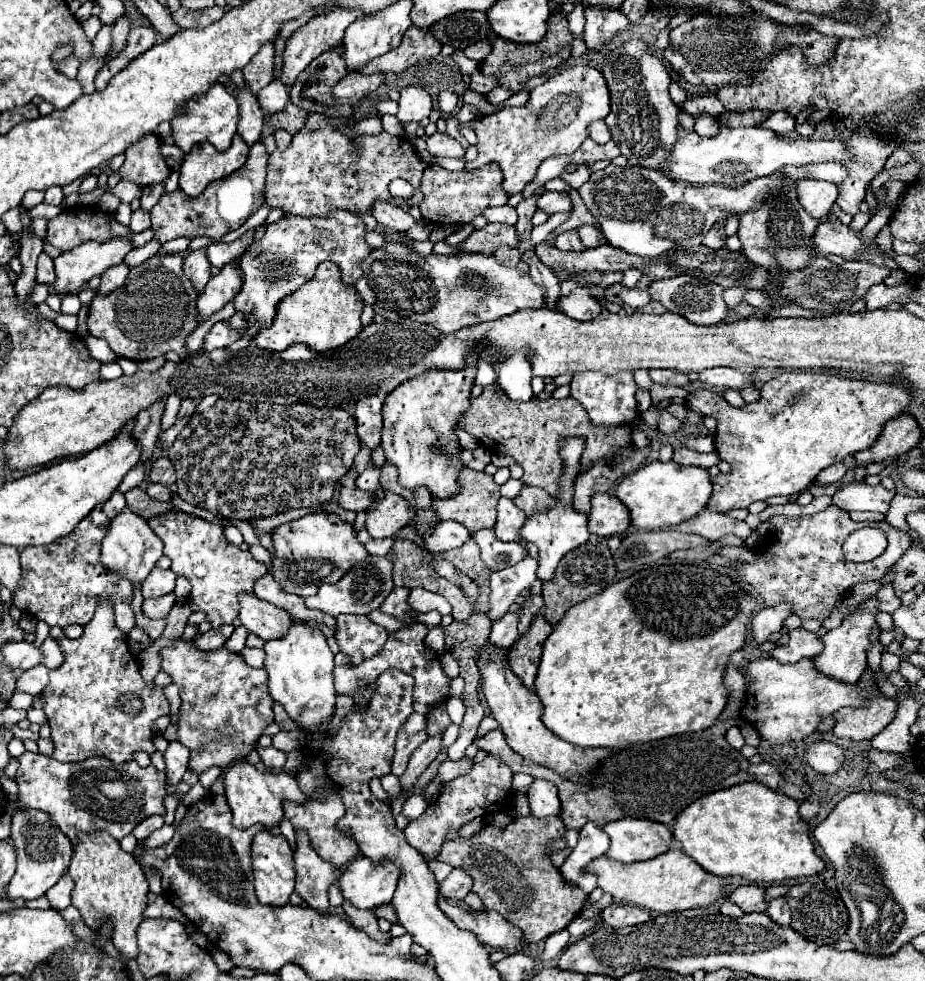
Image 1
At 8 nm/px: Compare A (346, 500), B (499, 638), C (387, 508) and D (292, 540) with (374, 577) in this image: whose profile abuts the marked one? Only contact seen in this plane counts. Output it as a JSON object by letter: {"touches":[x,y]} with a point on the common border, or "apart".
{"A":"apart","B":"apart","C":"apart","D":{"touches":[338,580]}}

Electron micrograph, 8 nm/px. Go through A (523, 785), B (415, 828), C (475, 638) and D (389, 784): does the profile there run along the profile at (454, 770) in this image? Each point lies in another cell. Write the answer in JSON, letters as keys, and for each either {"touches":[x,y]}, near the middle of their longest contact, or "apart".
{"A":"apart","B":{"touches":[459,775]},"C":{"touches":[455,759]},"D":"apart"}

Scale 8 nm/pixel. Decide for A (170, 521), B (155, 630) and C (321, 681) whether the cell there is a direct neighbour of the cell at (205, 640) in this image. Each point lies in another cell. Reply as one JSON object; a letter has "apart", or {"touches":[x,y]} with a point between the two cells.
{"A":{"touches":[222,625]},"B":"apart","C":"apart"}

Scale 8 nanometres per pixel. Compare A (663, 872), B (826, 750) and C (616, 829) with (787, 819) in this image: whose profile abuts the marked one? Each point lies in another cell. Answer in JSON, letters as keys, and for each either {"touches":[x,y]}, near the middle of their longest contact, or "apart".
{"A":{"touches":[700,865]},"B":"apart","C":{"touches":[672,835]}}

